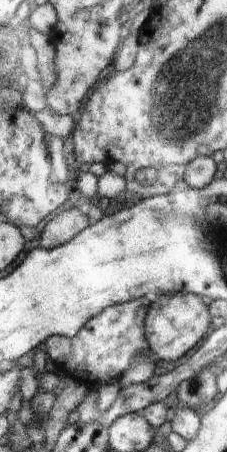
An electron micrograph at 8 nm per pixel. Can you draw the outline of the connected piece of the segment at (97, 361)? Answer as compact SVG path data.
M155 293L131 303L113 305L93 317L73 337L49 336L45 341L45 352L62 375L81 382L86 389L97 390L107 383L117 382L138 362L139 357L150 353L145 341L145 315L153 299L157 299Z

